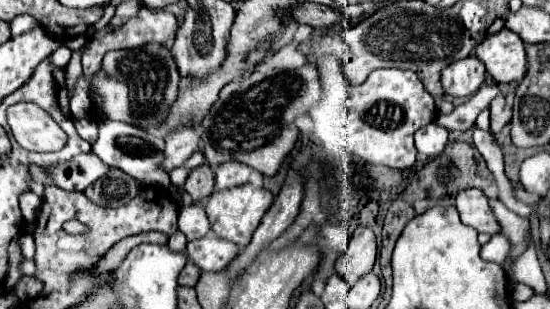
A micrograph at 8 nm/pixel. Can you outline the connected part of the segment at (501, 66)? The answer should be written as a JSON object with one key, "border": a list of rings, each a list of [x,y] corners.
{"border":[[[510,29],[486,37],[476,47],[478,59],[486,65],[488,73],[498,83],[522,81],[528,69],[524,41]]]}

